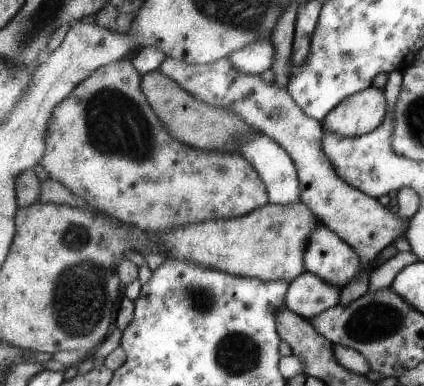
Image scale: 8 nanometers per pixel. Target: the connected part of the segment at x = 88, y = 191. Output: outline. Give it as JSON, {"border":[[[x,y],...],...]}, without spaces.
{"border":[[[123,57],[110,64],[100,65],[94,69],[89,76],[81,83],[77,84],[70,95],[55,107],[53,111],[53,120],[46,125],[46,133],[43,136],[45,142],[45,151],[42,153],[39,165],[43,167],[45,173],[55,181],[63,184],[74,196],[80,198],[87,207],[93,210],[109,215],[117,221],[126,224],[139,225],[139,229],[169,229],[169,227],[177,227],[177,225],[185,225],[185,223],[199,223],[214,219],[236,218],[246,213],[252,212],[253,209],[269,203],[266,194],[266,188],[254,166],[235,152],[222,152],[221,150],[203,151],[203,149],[193,149],[187,147],[183,143],[177,143],[175,137],[171,137],[171,133],[167,131],[165,126],[156,113],[148,104],[141,88],[141,74],[134,68],[129,57]]]}

